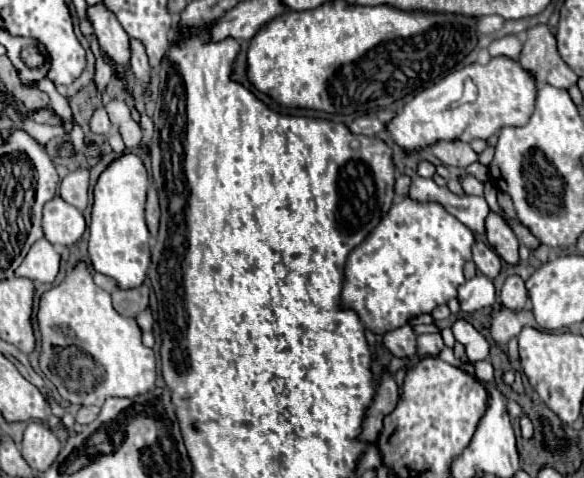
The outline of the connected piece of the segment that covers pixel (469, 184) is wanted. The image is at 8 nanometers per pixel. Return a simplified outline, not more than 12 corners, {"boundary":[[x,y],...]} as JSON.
{"boundary":[[473,175],[461,179],[467,195],[483,195],[485,183]]}

